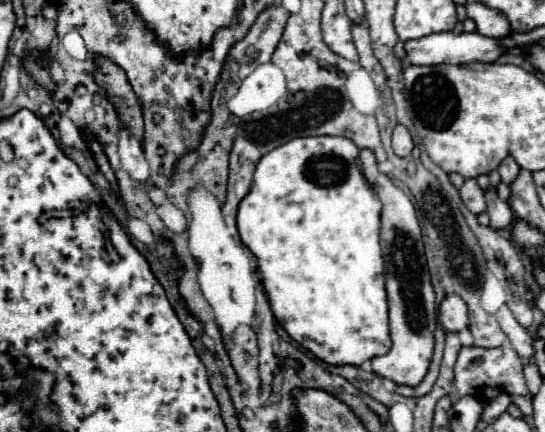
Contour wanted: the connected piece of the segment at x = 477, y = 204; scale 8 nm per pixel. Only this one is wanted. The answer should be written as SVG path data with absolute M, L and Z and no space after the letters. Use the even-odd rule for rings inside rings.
M465 179L463 187L459 189L463 203L467 205L467 209L475 215L479 215L481 211L485 211L485 197L483 197L483 189L477 185L475 179Z

